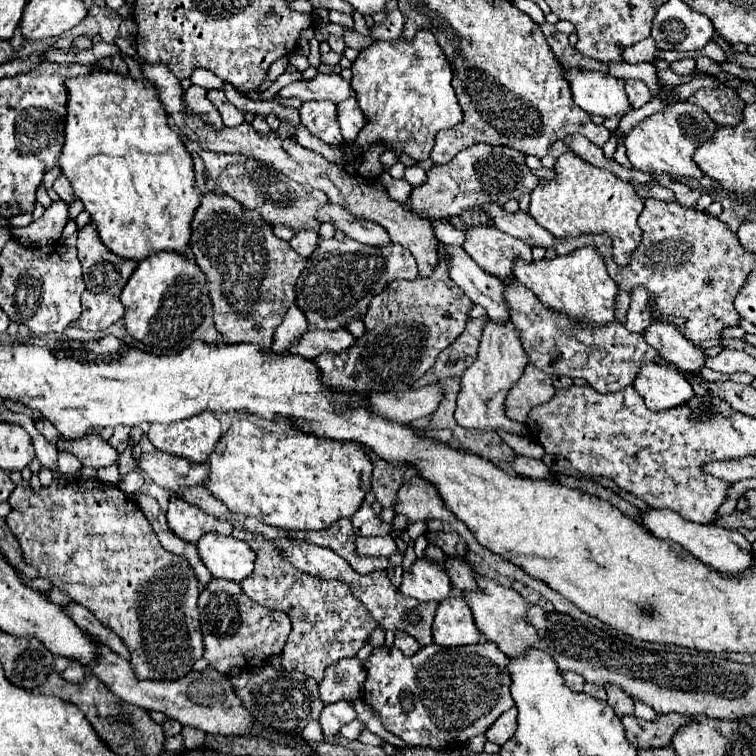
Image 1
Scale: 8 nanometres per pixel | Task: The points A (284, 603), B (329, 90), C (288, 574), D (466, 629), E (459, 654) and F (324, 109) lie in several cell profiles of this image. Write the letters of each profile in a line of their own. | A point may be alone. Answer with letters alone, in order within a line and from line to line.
A C
B
D
E
F

